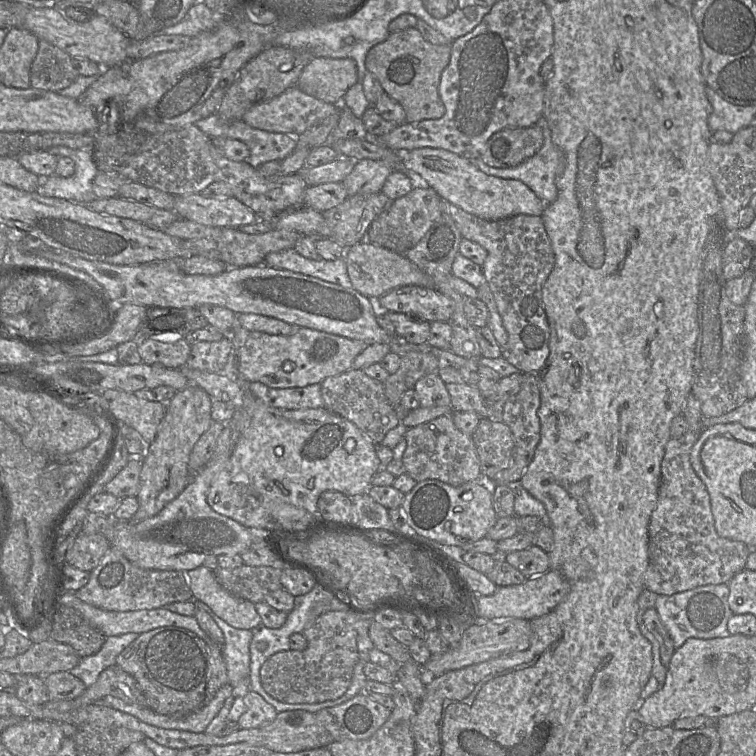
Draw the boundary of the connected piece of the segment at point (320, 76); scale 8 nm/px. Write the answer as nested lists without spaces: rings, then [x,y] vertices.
[[[318,57],[304,67],[296,86],[317,99],[340,105],[345,93],[357,81],[354,59]]]

